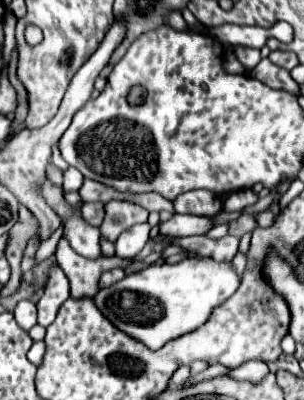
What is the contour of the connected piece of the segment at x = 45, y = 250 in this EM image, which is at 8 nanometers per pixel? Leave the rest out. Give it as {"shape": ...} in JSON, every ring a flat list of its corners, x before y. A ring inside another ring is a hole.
{"shape":[[61,224,48,240,40,243,40,247,36,251,36,261,42,261,42,259,46,259,46,257,55,254,58,241,62,237,62,234,63,225]]}

